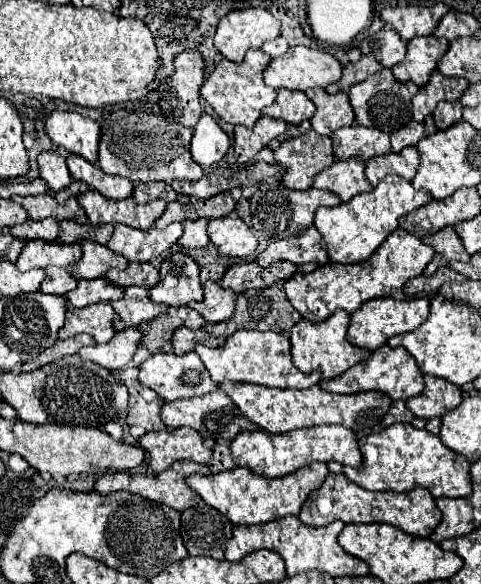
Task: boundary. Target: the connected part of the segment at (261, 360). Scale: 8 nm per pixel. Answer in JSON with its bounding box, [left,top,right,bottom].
[196,329,322,389]

